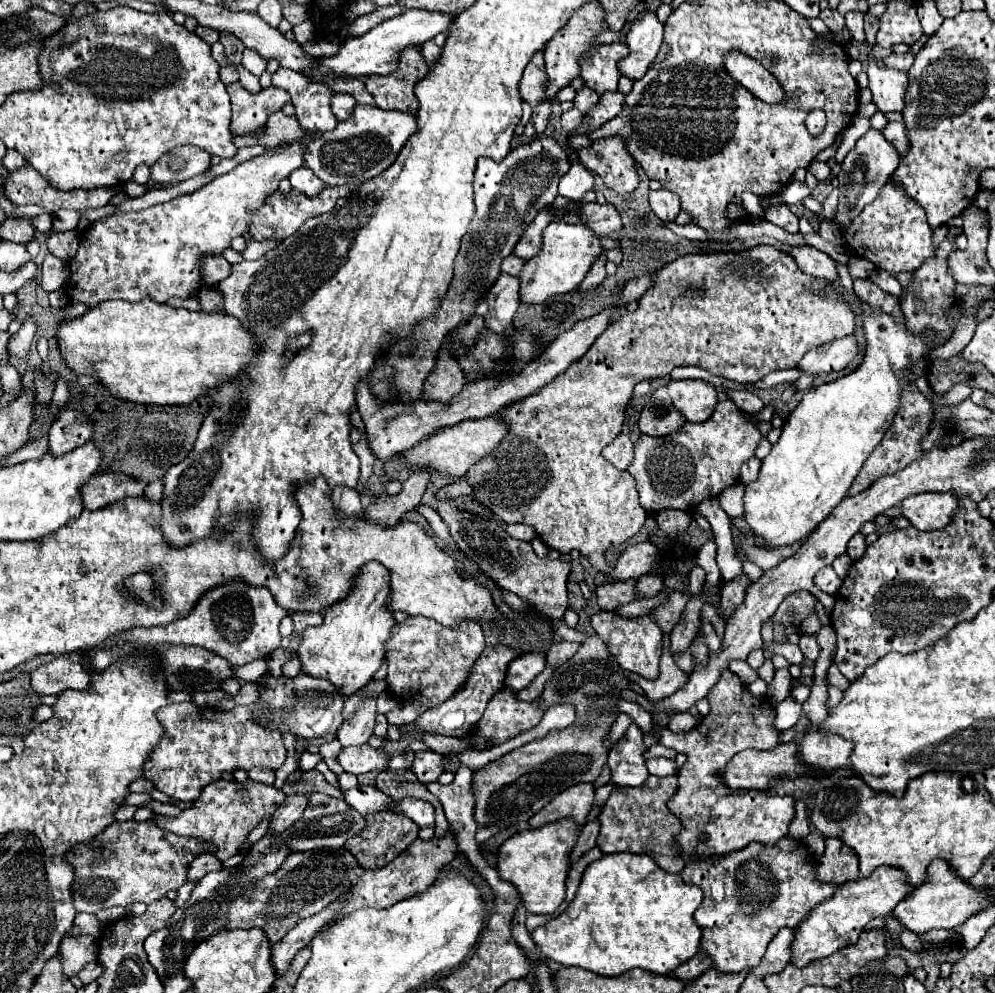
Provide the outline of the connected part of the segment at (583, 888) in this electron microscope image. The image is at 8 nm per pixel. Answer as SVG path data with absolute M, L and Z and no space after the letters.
M612 853L600 857L598 861L592 861L586 867L576 899L570 903L568 911L548 921L544 927L534 929L532 939L546 959L556 961L564 967L578 965L582 969L590 969L592 973L606 977L618 977L636 967L656 975L668 975L686 959L698 953L702 931L692 919L692 915L700 903L700 887L686 885L680 875L670 875L662 871L648 855Z

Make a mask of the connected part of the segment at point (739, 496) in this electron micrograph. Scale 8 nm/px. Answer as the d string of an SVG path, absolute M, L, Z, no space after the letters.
M734 483L734 487L728 487L726 491L722 491L720 505L722 509L730 515L730 517L742 517L744 514L743 496L746 485L744 483Z

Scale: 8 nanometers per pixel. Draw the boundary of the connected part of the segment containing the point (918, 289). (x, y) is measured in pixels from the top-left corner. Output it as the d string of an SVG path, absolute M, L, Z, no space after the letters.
M952 227L946 241L940 243L942 247L938 247L934 257L926 259L926 263L922 263L922 267L918 267L918 271L914 271L914 277L912 277L910 285L904 287L904 291L902 291L900 307L902 307L902 313L906 315L906 327L914 333L920 333L924 329L934 329L938 335L942 335L940 339L950 339L952 337L952 327L946 319L946 311L954 305L954 285L956 285L956 281L948 271L946 259L950 255L950 251L956 249L954 237L960 235L960 233L962 233L960 229Z

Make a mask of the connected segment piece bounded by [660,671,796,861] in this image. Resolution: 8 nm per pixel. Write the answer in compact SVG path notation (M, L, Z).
M732 671L722 673L720 681L710 689L708 701L712 705L710 715L706 715L692 731L672 733L666 727L660 731L662 745L688 757L686 765L680 767L678 791L670 799L668 809L682 823L682 831L676 837L680 855L692 855L696 861L744 849L752 841L774 845L778 839L788 835L788 825L794 817L796 803L790 797L768 795L766 791L730 789L722 785L714 773L742 749L772 749L778 745L772 705L762 697L752 697Z

